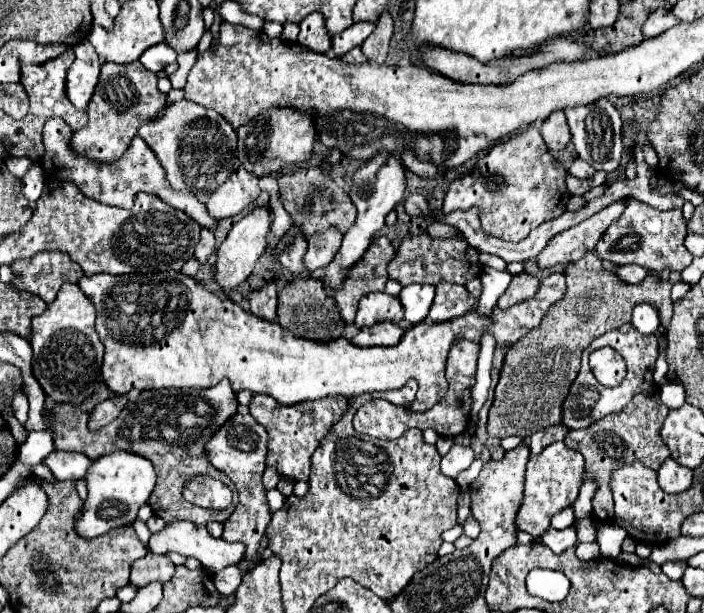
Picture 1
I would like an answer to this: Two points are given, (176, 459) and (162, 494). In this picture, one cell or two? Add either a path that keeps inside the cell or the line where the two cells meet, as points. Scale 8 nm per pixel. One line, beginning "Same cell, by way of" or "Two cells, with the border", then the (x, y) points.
Same cell, by way of (163, 474)

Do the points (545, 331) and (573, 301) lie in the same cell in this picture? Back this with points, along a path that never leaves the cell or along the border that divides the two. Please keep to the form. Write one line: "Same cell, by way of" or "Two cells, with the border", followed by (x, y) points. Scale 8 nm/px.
Same cell, by way of (565, 321)

